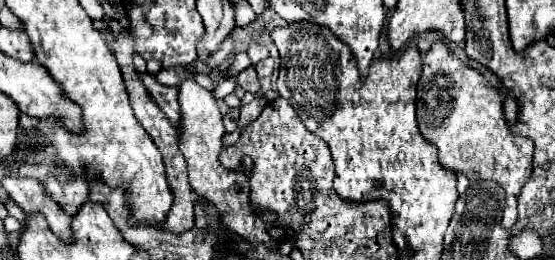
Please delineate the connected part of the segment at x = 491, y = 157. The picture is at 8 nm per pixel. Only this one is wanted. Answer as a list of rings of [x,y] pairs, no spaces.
[[[435,41],[429,53],[423,55],[423,67],[421,67],[421,79],[417,87],[417,125],[425,141],[435,145],[439,149],[439,163],[445,169],[451,169],[455,173],[465,173],[471,181],[495,181],[505,189],[505,211],[503,211],[503,229],[511,229],[517,223],[517,197],[521,187],[529,181],[533,171],[533,141],[509,133],[509,125],[503,117],[503,95],[507,91],[491,89],[489,83],[483,79],[483,75],[475,69],[469,69],[465,63],[461,63],[447,47],[445,41]]]

